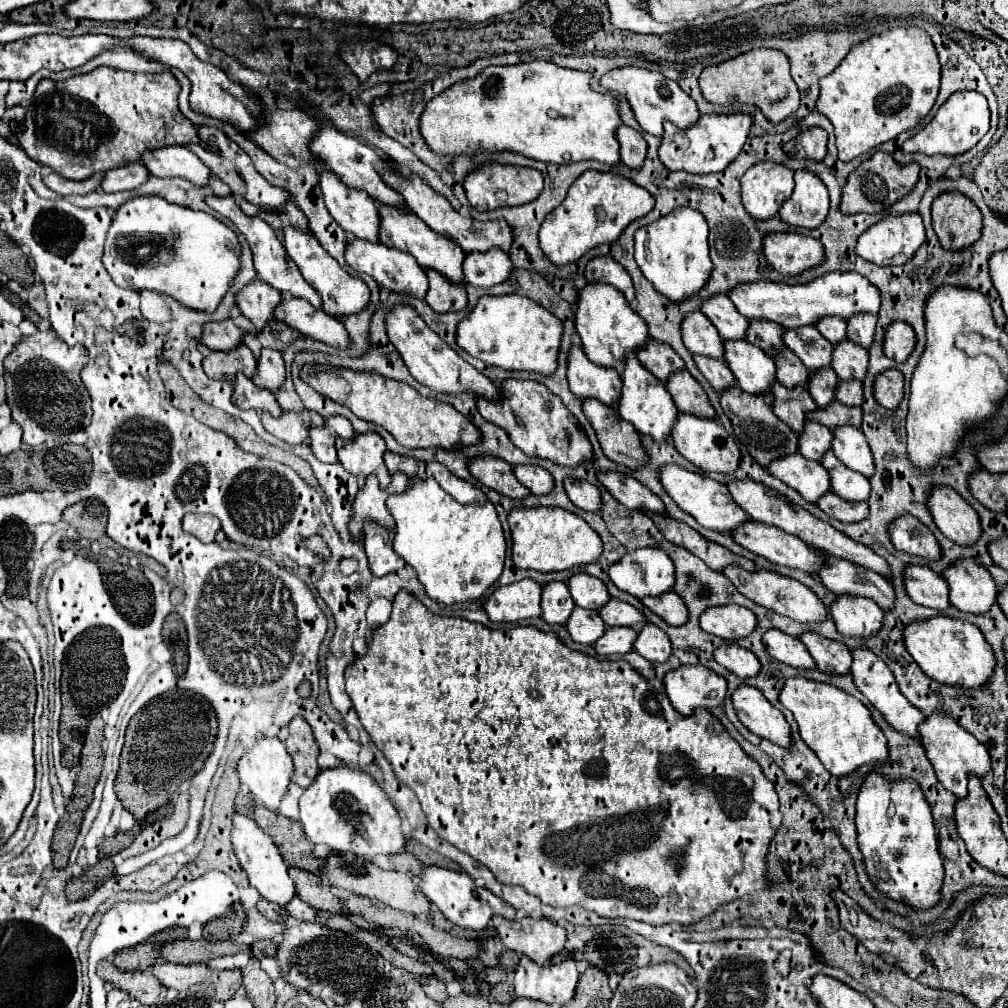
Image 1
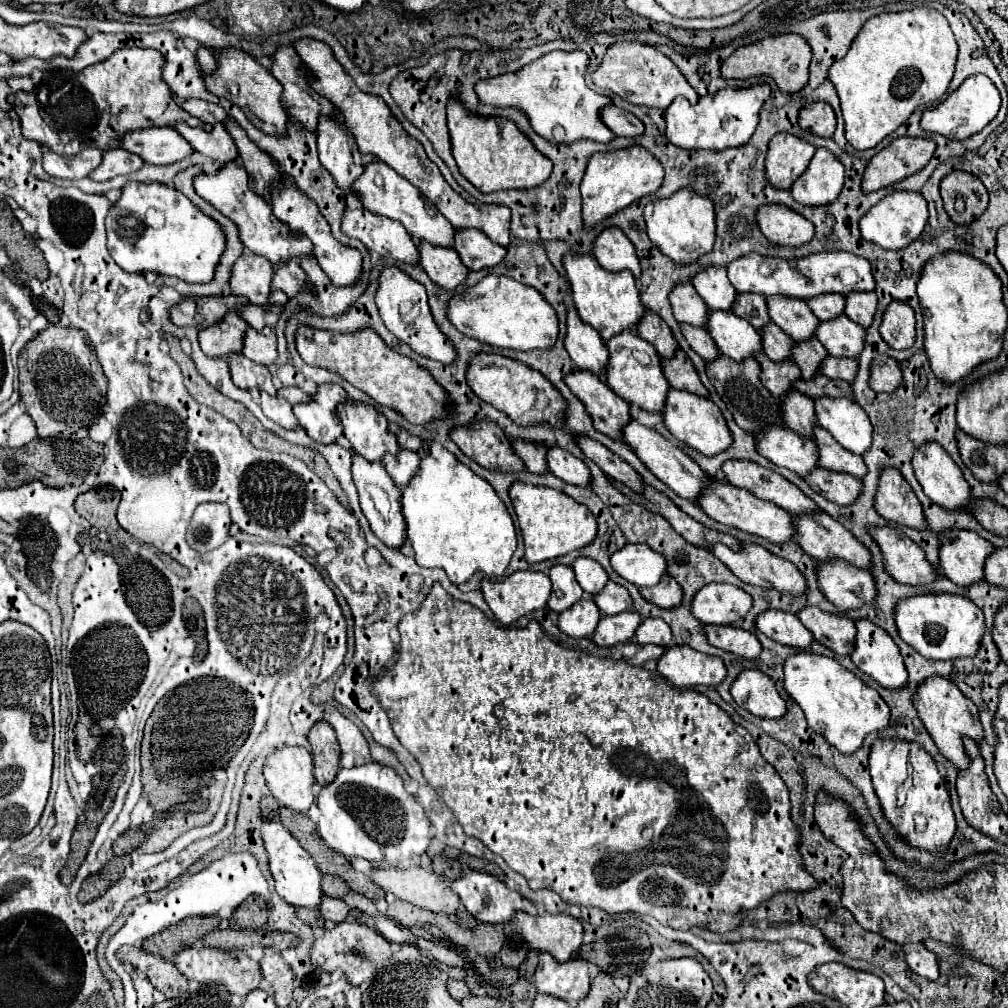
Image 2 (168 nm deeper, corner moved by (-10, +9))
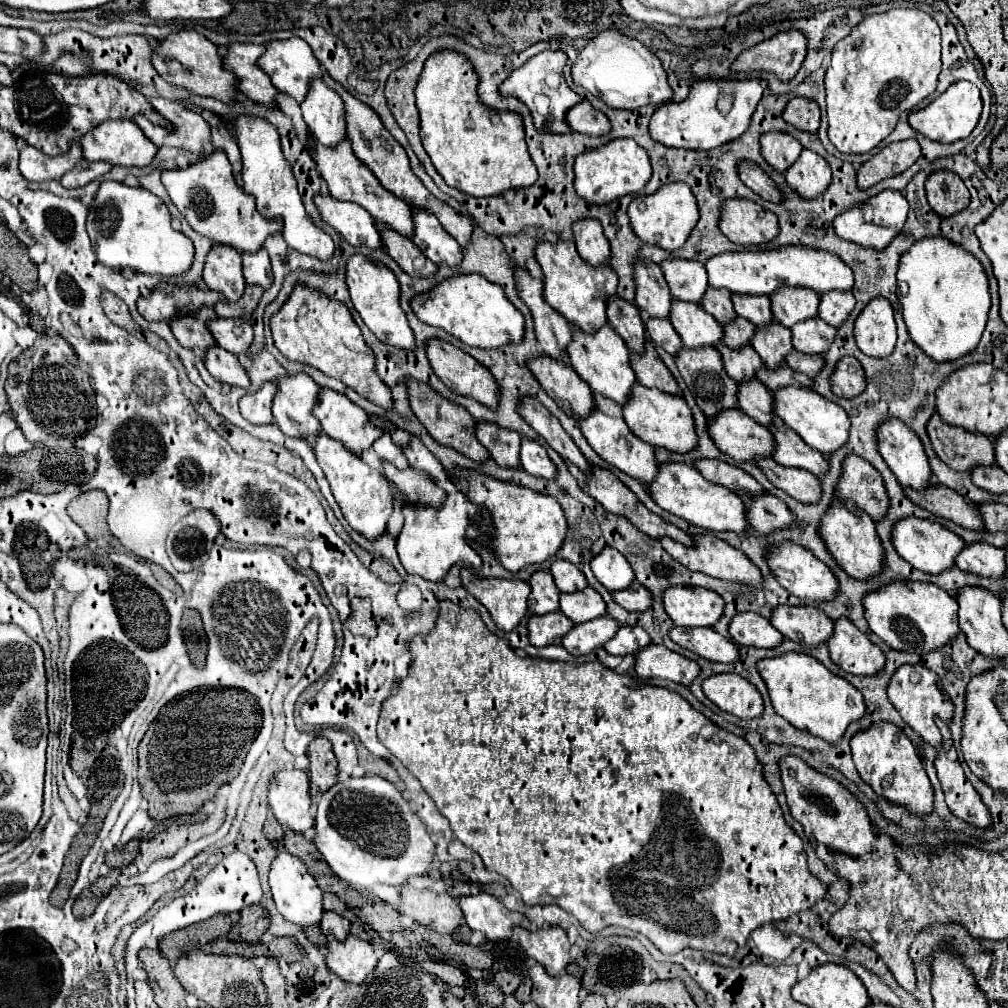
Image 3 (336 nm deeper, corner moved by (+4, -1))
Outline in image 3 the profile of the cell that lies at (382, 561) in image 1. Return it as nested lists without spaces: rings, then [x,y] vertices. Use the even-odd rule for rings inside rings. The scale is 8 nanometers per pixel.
[[[320,432],[316,436],[316,440],[312,442],[312,450],[314,450],[314,456],[316,456],[320,468],[326,474],[326,480],[330,482],[332,494],[334,494],[344,518],[348,520],[348,524],[354,530],[358,530],[360,534],[364,534],[368,540],[378,538],[386,530],[386,522],[388,522],[388,518],[392,514],[392,506],[394,506],[394,498],[392,498],[386,478],[378,470],[364,464],[360,456],[356,456],[354,452],[344,448],[344,444],[340,440],[332,440],[324,432]]]

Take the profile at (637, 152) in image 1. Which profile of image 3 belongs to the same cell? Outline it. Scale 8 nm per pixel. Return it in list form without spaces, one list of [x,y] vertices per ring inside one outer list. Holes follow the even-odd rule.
[[[588,100],[578,102],[576,106],[572,106],[566,112],[566,124],[570,128],[574,128],[574,132],[582,132],[582,134],[606,134],[606,132],[610,132],[610,122],[608,122],[606,114],[592,108],[592,104]]]

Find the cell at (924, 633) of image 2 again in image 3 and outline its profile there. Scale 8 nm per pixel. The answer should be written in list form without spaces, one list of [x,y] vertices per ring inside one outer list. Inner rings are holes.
[[[892,580],[880,590],[862,598],[864,616],[874,634],[878,634],[890,648],[904,652],[918,652],[920,656],[942,648],[954,638],[958,628],[958,602],[942,588],[930,582]]]

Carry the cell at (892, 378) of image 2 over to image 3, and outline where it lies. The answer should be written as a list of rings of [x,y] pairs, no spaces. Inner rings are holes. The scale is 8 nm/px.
[[[844,356],[842,360],[838,360],[832,376],[830,376],[830,384],[832,384],[832,392],[838,398],[854,398],[858,394],[864,392],[864,370],[860,366],[860,362],[852,356]],[[842,366],[842,372],[840,372]]]

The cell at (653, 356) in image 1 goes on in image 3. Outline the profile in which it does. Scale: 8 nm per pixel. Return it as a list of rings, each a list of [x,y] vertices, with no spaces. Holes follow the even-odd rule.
[[[614,294],[606,300],[606,316],[610,326],[622,336],[626,346],[632,352],[642,352],[646,338],[644,338],[644,322],[638,306]]]

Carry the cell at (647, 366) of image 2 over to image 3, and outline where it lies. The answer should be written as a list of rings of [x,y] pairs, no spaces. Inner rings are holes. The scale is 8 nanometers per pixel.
[[[604,324],[600,330],[588,334],[580,328],[574,328],[572,332],[572,342],[566,346],[570,364],[574,366],[574,370],[588,382],[588,386],[594,392],[600,392],[602,396],[624,404],[630,386],[636,382],[634,370],[630,368],[630,350],[626,348],[624,340],[614,332],[614,328],[610,328],[610,324]]]

